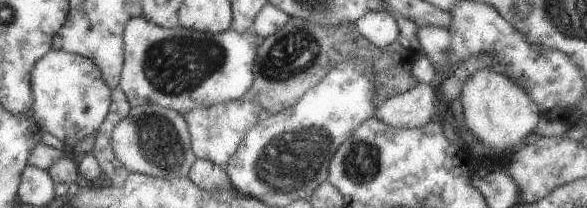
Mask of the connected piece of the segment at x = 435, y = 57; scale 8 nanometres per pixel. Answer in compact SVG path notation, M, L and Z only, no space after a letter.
M417 25L416 39L422 53L428 57L428 61L434 65L437 78L445 79L450 68L455 67L452 63L450 66L447 62L448 55L448 31L444 27L434 27L434 25Z

